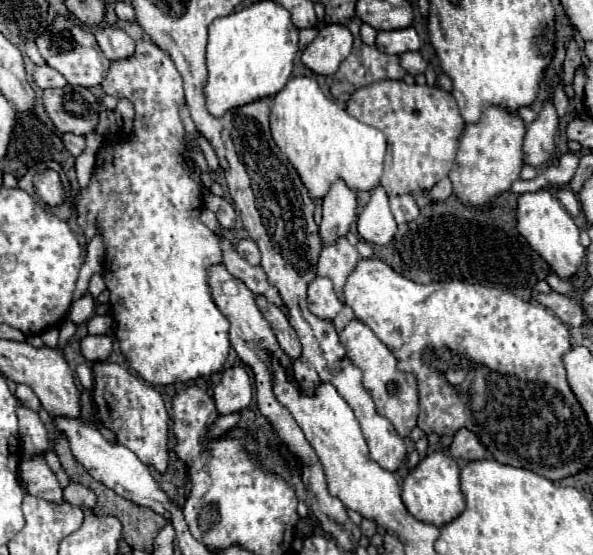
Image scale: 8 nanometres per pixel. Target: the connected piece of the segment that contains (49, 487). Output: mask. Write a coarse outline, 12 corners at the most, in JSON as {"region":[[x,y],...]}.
{"region":[[43,456],[19,464],[27,494],[61,502],[63,490]]}

